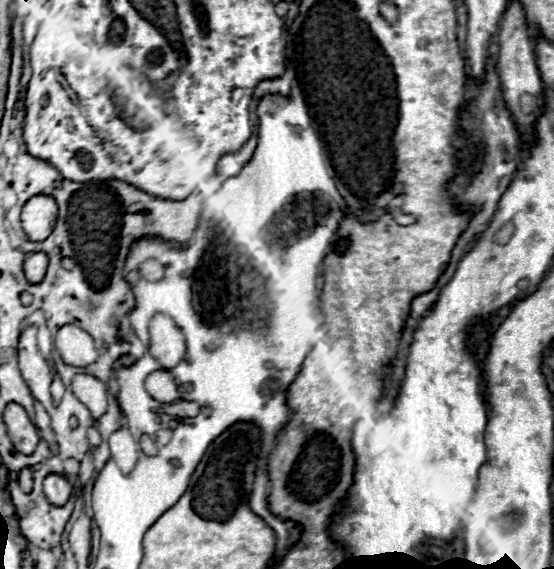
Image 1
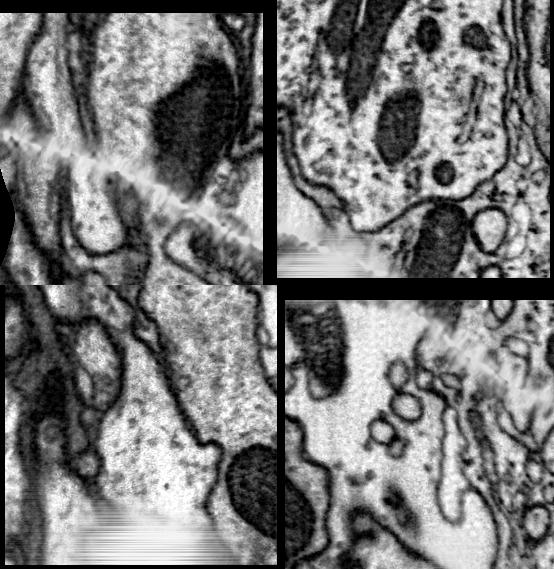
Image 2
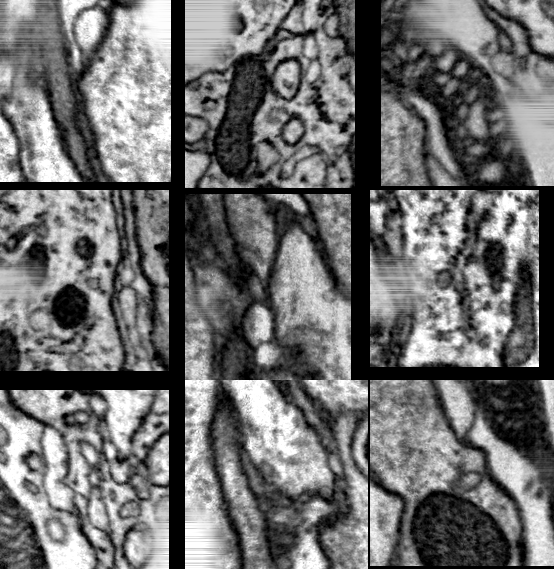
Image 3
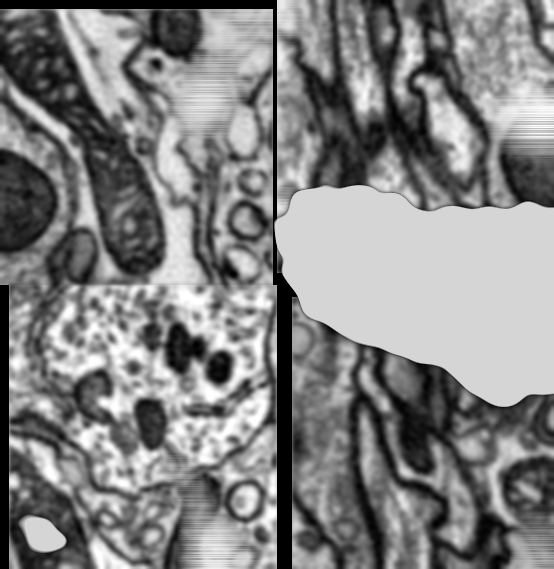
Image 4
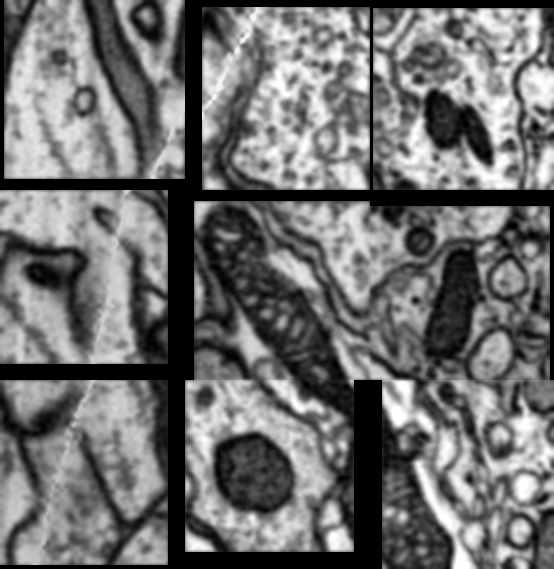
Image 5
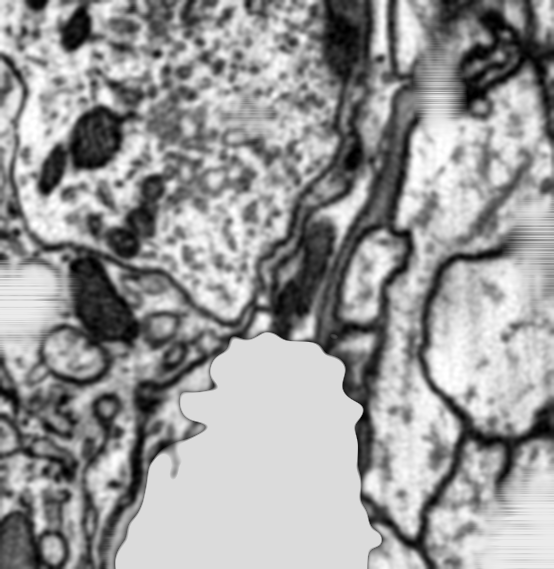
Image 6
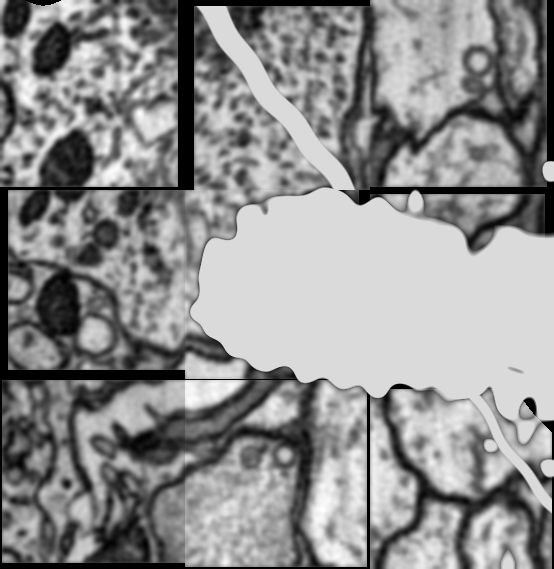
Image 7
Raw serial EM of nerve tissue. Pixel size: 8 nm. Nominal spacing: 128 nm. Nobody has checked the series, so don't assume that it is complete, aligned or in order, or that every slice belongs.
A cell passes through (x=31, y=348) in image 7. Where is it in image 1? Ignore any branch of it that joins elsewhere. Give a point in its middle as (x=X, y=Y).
(x=34, y=265)

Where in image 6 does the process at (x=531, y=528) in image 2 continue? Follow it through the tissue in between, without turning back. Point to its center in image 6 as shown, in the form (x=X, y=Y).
(x=52, y=550)

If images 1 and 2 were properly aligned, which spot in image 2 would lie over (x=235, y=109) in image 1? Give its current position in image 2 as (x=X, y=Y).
(x=313, y=117)

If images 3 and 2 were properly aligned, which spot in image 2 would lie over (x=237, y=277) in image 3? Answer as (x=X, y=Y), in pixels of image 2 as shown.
(x=72, y=421)

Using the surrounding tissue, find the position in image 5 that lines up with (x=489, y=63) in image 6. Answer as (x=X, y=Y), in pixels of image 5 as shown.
(x=71, y=61)

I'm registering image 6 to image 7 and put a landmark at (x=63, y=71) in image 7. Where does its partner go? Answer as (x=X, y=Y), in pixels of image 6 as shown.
(x=85, y=61)

